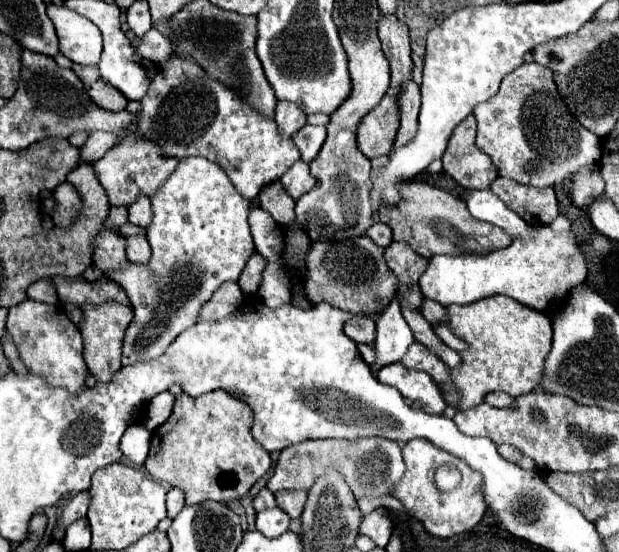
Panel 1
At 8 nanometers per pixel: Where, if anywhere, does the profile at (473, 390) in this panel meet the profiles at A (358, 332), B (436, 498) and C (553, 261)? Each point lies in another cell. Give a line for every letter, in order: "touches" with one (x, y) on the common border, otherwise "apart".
A: apart
B: apart
C: touches (501, 295)

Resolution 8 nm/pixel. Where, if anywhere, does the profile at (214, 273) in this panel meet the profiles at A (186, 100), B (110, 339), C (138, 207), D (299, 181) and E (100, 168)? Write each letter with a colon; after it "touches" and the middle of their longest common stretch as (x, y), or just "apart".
A: touches (223, 171)
B: touches (126, 331)
C: touches (151, 212)
D: apart
E: touches (165, 180)

